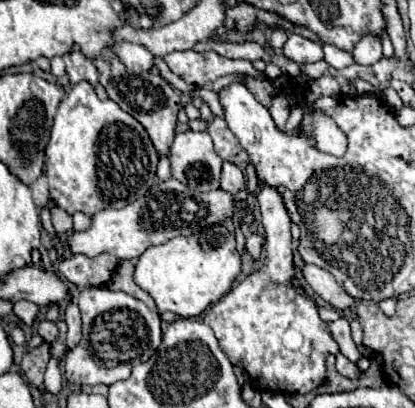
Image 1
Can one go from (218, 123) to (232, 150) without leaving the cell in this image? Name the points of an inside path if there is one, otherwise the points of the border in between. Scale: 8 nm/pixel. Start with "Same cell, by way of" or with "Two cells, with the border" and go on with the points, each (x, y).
Same cell, by way of (221, 143)

